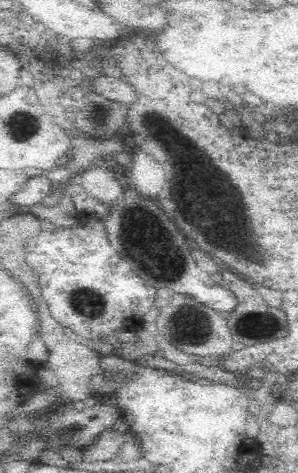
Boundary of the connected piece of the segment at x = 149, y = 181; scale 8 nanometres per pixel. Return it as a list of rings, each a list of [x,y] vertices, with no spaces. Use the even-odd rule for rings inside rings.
[[[138,148],[130,150],[132,164],[129,169],[125,169],[125,173],[129,176],[128,182],[142,195],[157,200],[159,191],[166,182],[165,170],[161,162],[147,154],[145,150]]]

